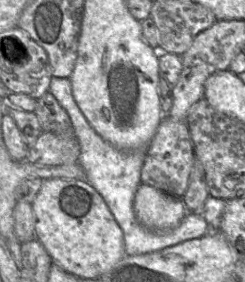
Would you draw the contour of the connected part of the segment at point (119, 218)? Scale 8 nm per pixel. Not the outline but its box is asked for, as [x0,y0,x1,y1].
[49,76,210,256]

